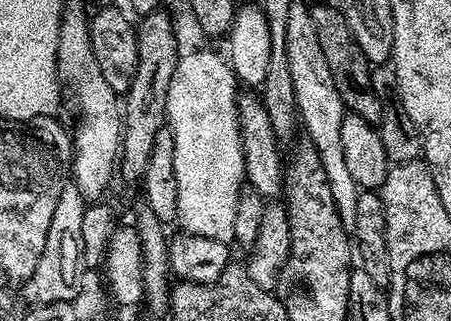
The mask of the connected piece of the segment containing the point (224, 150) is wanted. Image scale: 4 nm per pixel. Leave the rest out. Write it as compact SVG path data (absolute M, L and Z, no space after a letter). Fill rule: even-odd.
M193 50L190 54L182 53L177 59L177 67L171 76L171 84L167 88L167 112L165 113L167 125L175 136L175 184L179 190L179 200L177 201L178 223L182 222L184 233L194 234L195 236L207 236L211 240L220 242L233 242L233 233L235 232L235 204L239 204L241 187L246 185L244 148L241 143L241 126L238 118L238 99L239 83L236 76L233 75L233 68L224 57L221 58L213 50Z

